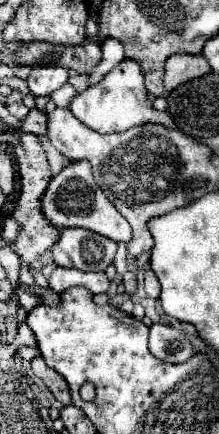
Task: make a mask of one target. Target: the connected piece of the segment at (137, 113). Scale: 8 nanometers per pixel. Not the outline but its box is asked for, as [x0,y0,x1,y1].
[70,60,176,134]

